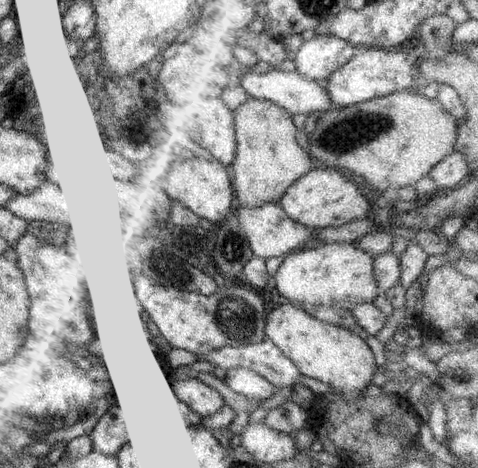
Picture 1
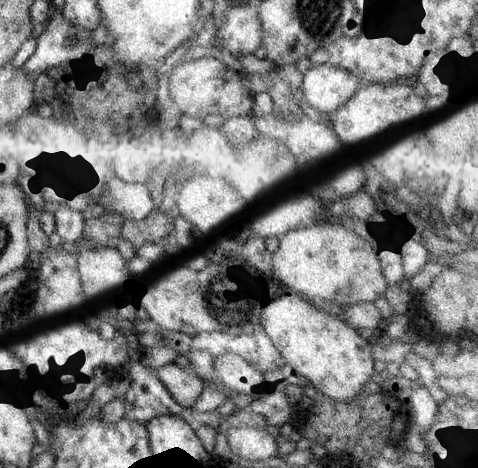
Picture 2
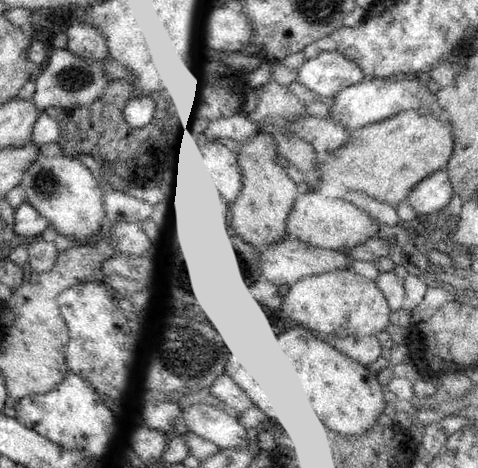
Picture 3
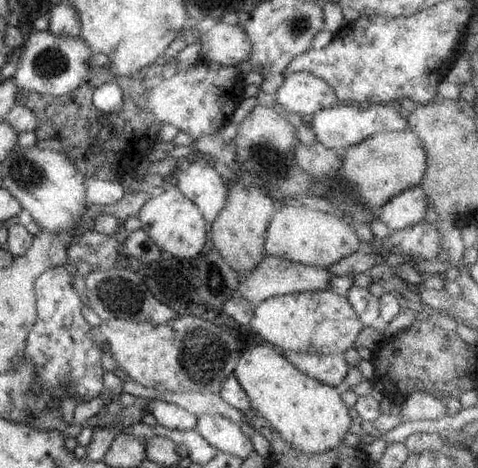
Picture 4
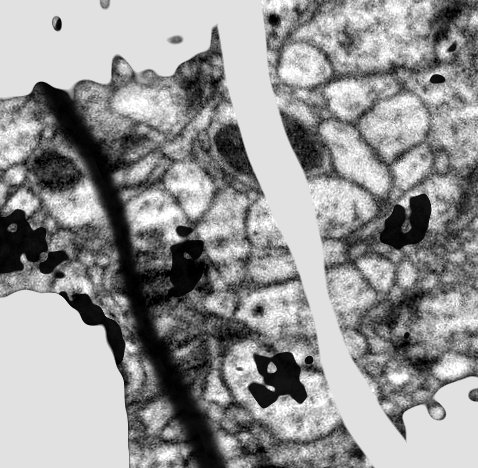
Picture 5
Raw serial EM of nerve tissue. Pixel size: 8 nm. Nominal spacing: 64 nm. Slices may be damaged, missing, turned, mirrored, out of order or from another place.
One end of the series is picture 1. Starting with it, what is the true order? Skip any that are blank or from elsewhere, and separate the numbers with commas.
1, 2, 3, 4, 5

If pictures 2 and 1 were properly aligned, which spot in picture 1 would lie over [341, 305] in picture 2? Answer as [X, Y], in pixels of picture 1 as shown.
[339, 310]

